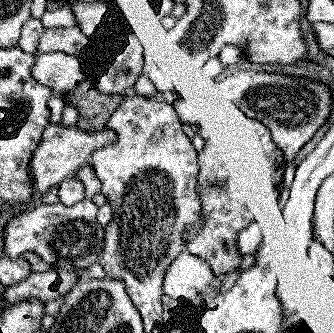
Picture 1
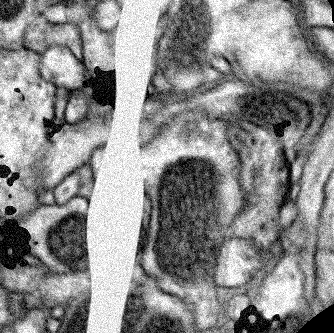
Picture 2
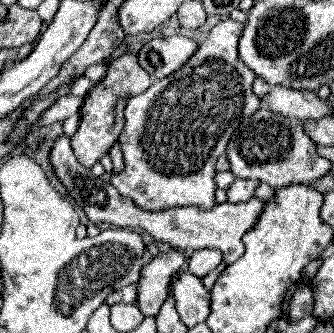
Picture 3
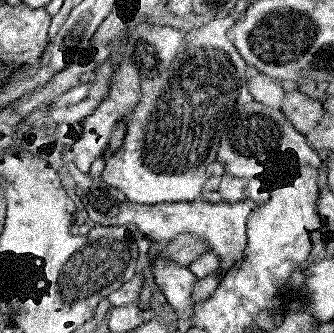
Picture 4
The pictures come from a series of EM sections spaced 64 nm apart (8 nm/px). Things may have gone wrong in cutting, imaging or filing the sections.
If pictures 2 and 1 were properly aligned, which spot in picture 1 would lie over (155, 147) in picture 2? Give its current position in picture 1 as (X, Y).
(127, 150)

